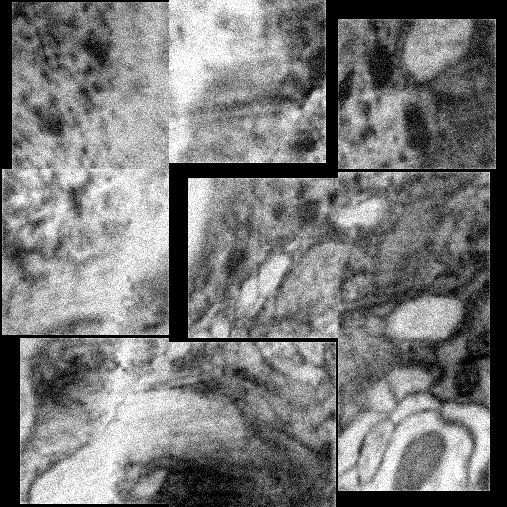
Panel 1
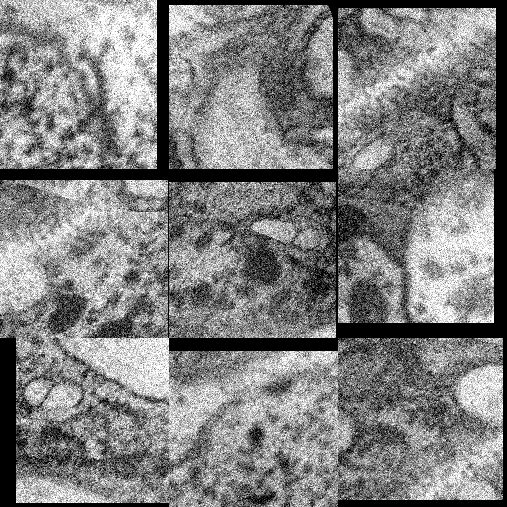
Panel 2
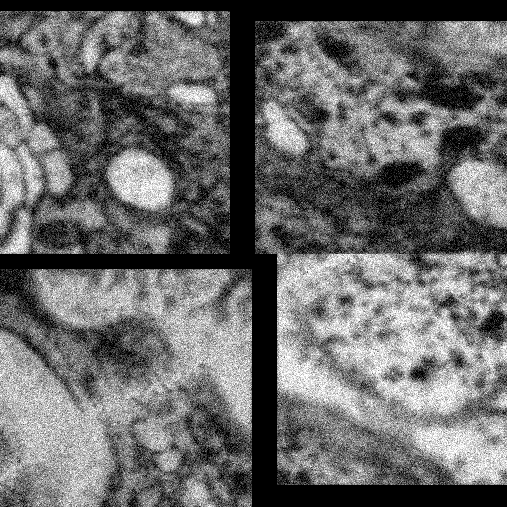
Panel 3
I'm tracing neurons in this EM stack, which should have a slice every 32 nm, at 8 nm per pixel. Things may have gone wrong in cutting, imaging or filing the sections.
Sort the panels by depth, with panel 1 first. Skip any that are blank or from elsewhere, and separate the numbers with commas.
1, 3, 2

